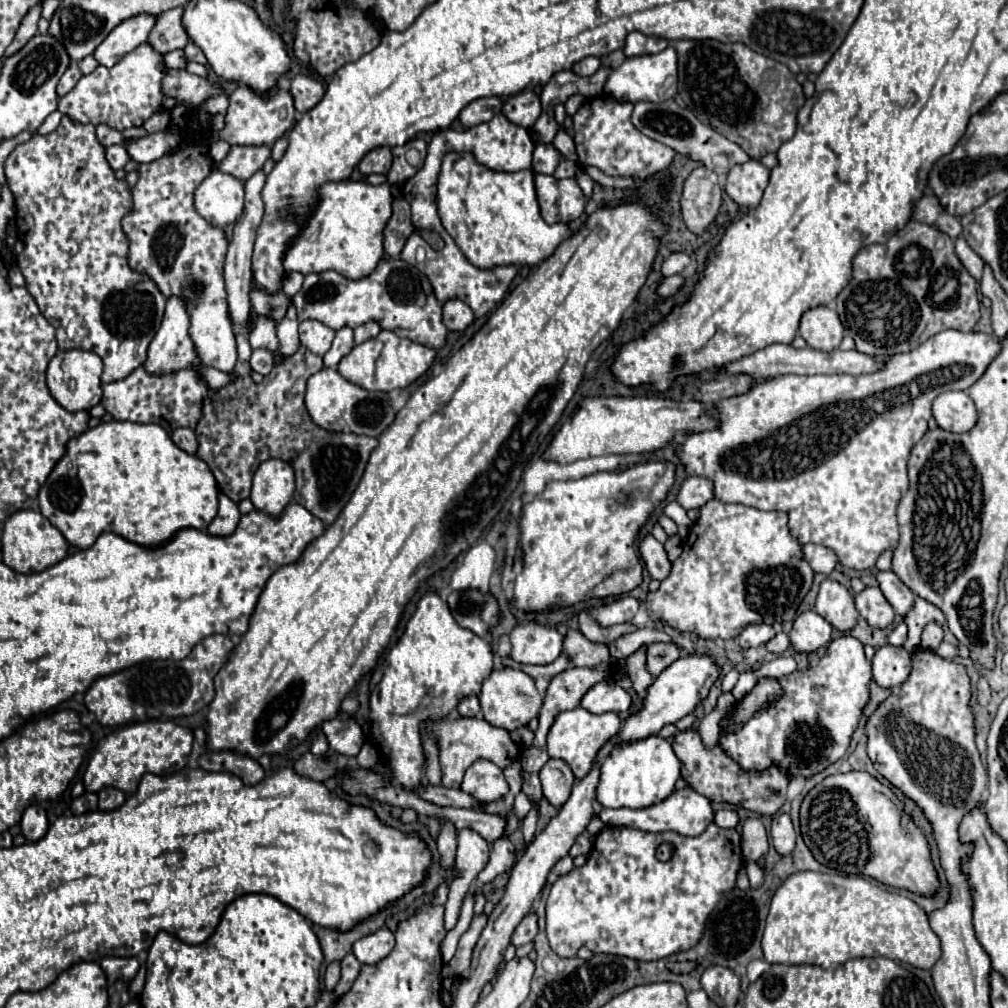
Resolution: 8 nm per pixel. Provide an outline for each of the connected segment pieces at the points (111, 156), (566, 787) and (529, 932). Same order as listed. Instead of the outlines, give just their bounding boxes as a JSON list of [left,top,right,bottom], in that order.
[[106,145,130,169],[540,759,574,809],[512,913,538,947]]

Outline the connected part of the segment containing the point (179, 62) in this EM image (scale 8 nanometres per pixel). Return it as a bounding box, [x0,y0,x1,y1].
[164,49,186,69]

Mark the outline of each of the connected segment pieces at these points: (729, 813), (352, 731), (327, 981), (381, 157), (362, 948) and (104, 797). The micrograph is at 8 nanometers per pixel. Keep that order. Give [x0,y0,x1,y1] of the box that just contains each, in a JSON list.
[[714,809,738,829],[322,719,364,759],[324,961,340,991],[358,147,392,175],[354,927,394,965],[98,787,126,811]]

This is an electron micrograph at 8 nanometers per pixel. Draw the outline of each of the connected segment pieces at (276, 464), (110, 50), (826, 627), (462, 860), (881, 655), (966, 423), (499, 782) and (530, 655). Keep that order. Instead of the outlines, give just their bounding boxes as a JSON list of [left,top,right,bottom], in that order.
[[250,459,294,517],[94,13,156,67],[790,609,832,653],[444,829,488,929],[872,645,912,689],[932,391,978,433],[460,759,508,803],[510,621,562,665]]

